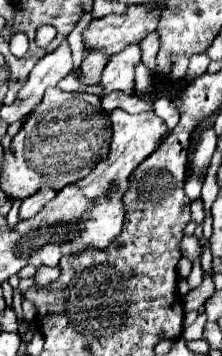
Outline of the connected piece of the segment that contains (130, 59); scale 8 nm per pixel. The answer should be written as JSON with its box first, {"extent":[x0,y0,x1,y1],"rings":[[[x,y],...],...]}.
{"extent":[101,46,141,98],"rings":[[[127,46],[121,54],[115,54],[115,58],[109,58],[103,78],[101,78],[101,98],[107,94],[121,90],[125,94],[133,92],[133,82],[135,82],[135,66],[141,62],[139,46]]]}

